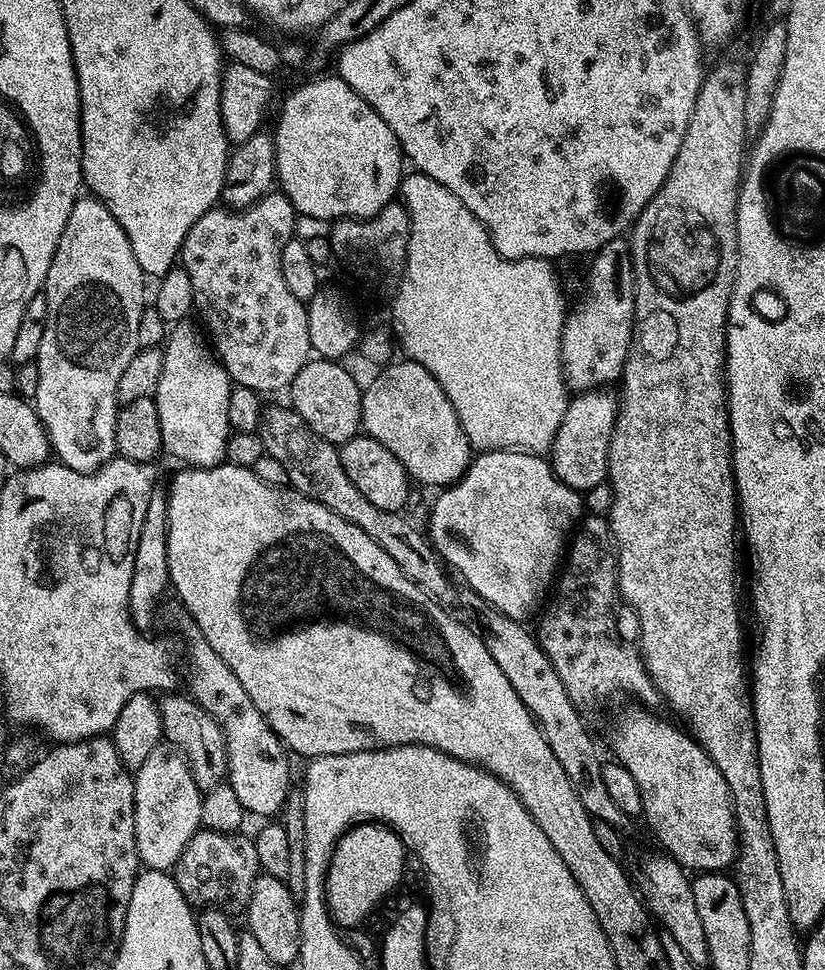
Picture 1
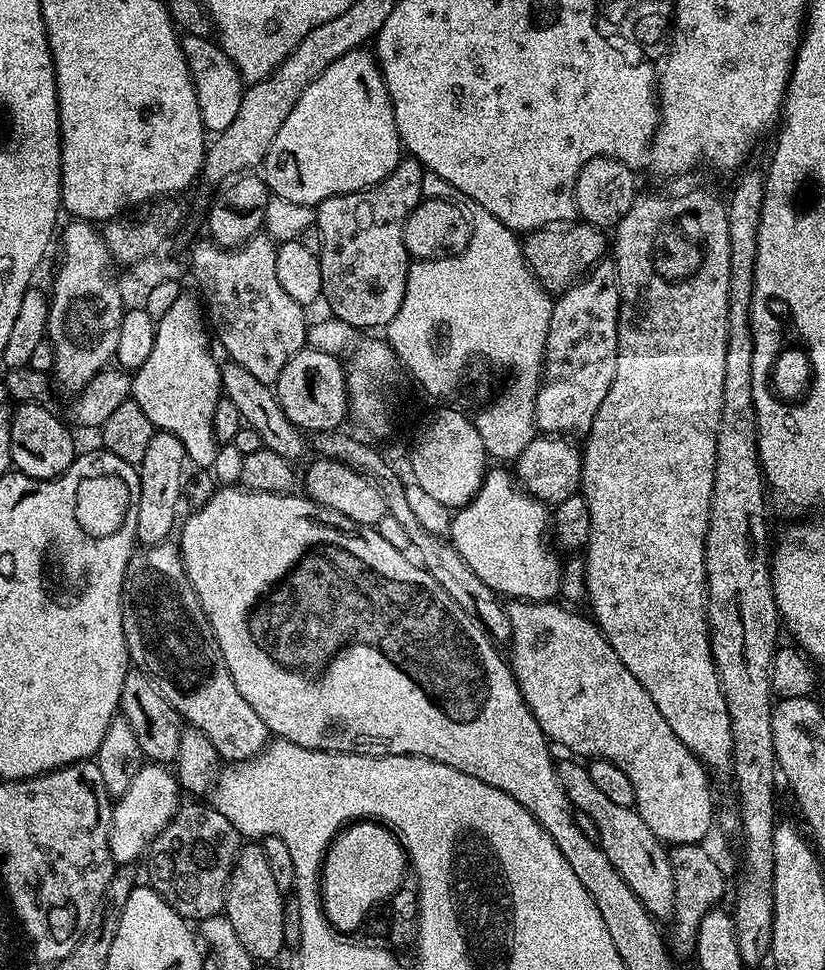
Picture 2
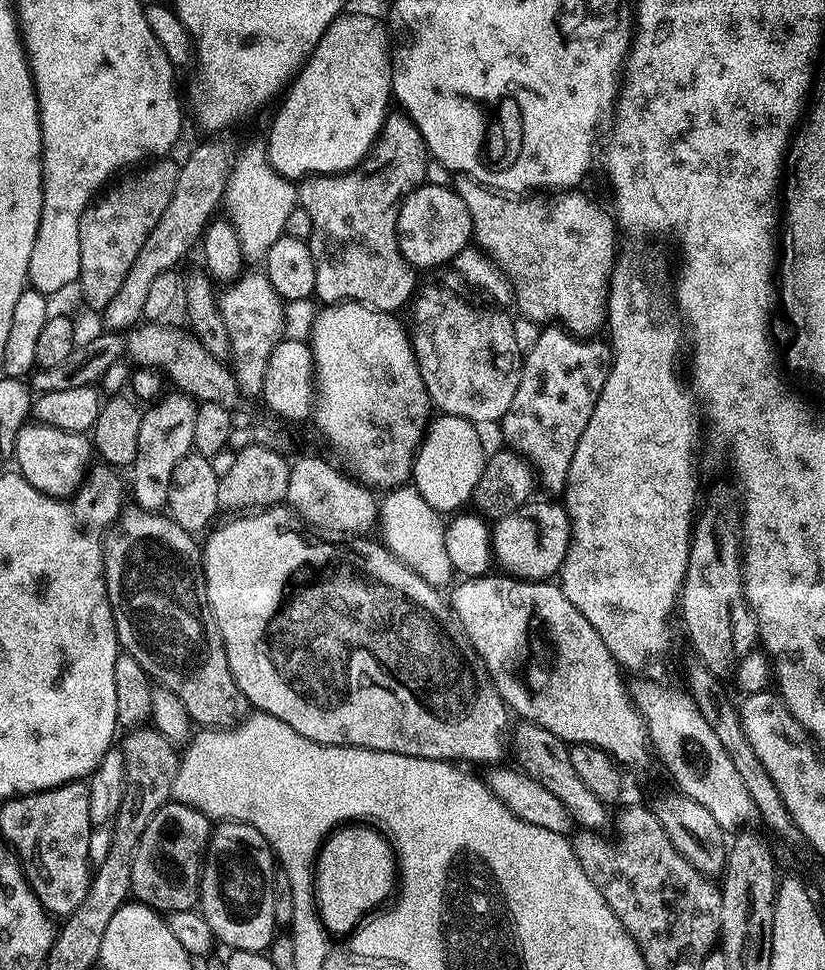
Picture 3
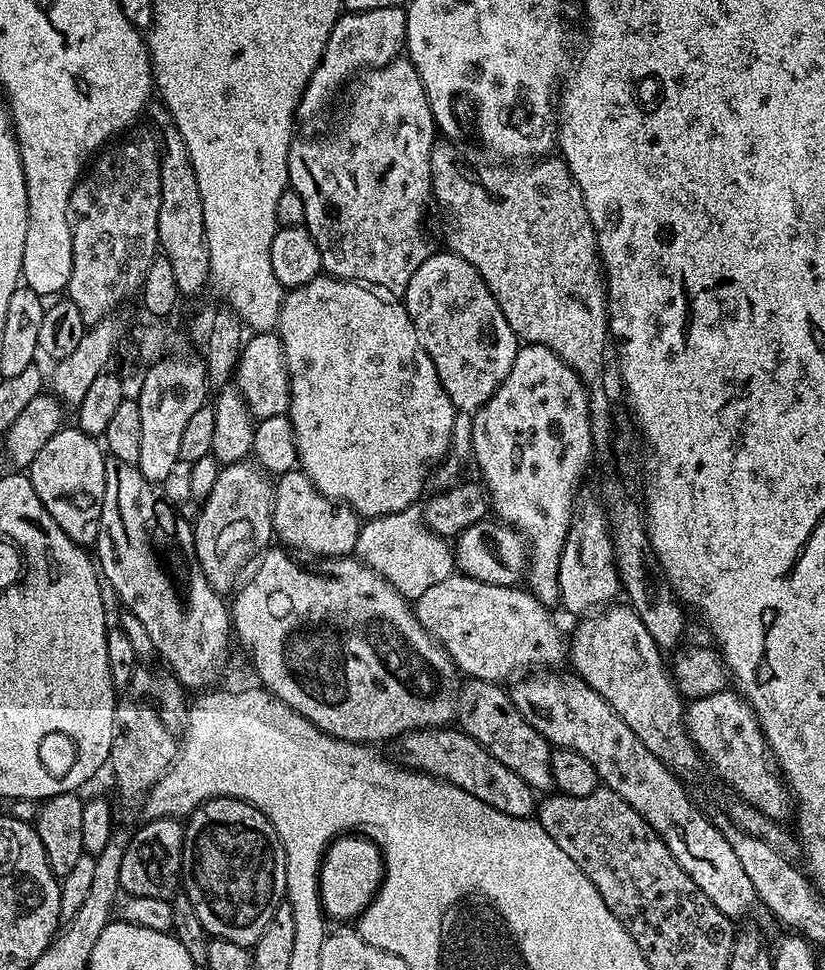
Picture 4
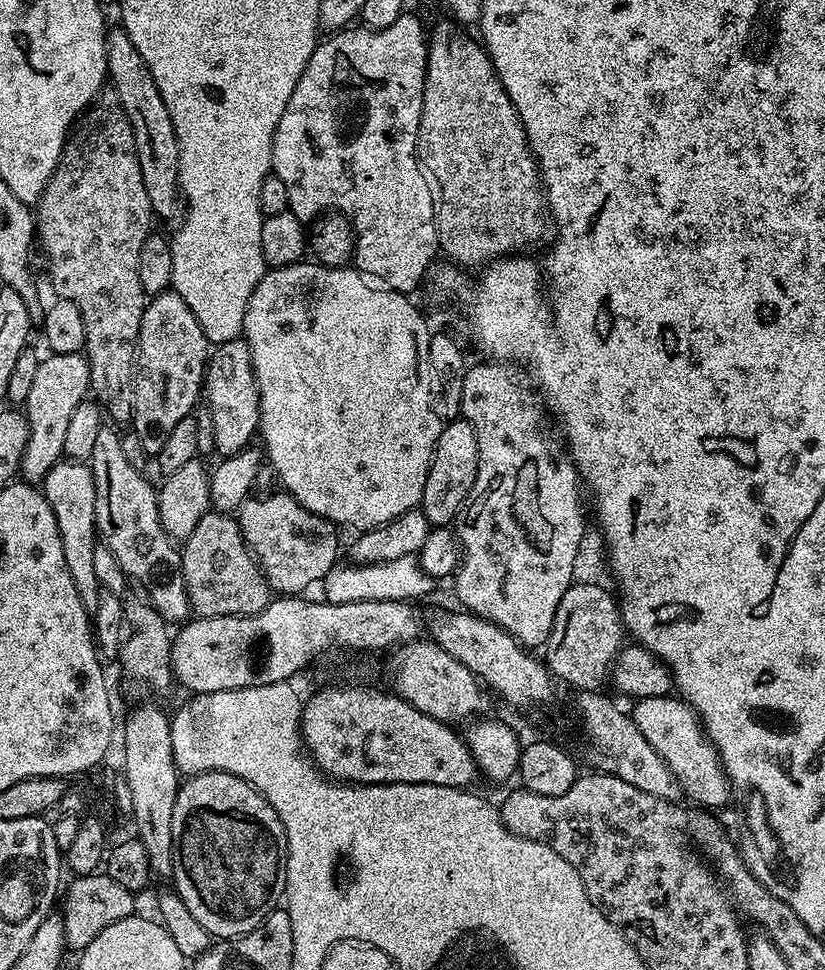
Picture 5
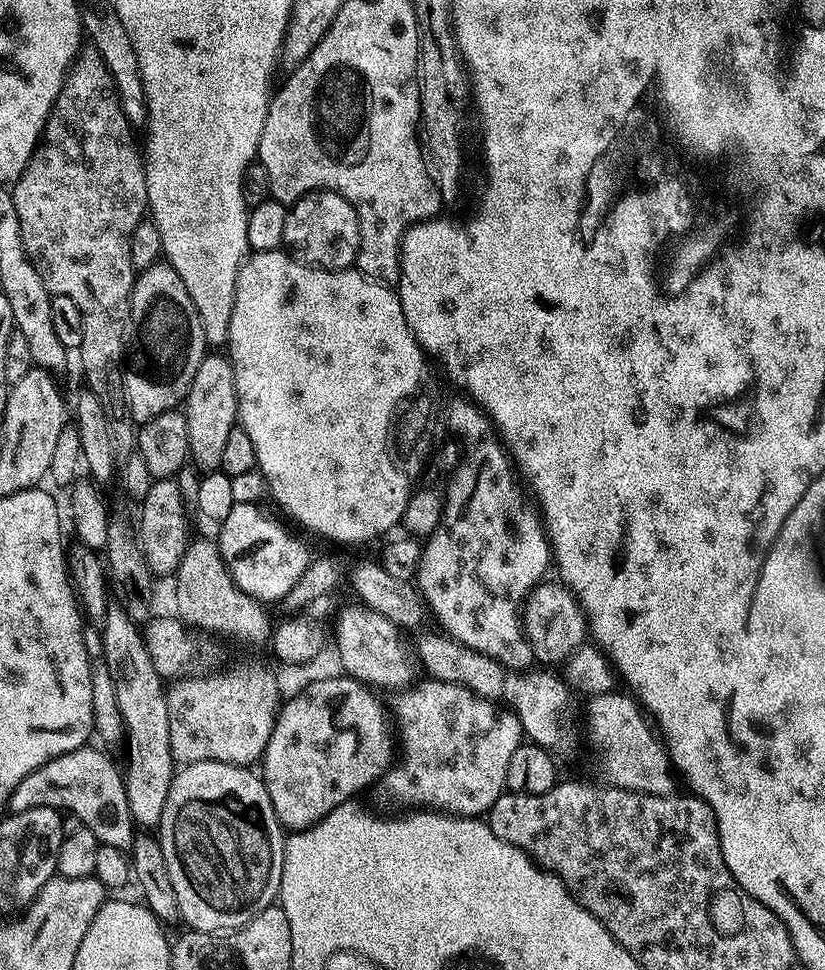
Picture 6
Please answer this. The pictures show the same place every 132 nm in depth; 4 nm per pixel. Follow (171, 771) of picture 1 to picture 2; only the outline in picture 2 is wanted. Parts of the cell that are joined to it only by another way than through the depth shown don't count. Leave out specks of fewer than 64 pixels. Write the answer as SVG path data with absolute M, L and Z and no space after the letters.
M148 762L134 774L130 790L122 794L112 806L112 825L110 826L110 854L117 865L132 866L136 859L147 853L152 840L166 825L172 823L172 815L180 809L182 789L175 775L168 772L163 763Z

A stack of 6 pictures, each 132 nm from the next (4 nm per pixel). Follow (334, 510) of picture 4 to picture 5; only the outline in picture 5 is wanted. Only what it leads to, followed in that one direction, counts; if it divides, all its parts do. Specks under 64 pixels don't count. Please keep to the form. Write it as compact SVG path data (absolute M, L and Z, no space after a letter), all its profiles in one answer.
M277 490L273 496L260 496L257 500L248 498L238 509L238 523L244 541L255 556L268 586L276 594L304 594L311 584L319 585L333 567L338 564L336 551L340 548L340 540L336 537L337 525L324 520L318 514L306 510L293 496L283 490Z

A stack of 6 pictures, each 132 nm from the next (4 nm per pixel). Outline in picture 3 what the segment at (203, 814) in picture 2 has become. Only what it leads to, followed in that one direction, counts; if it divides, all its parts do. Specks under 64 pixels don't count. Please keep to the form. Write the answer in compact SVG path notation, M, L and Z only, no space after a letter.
M169 802L150 818L134 854L131 895L161 914L193 910L200 898L200 869L213 825L207 816L185 804Z

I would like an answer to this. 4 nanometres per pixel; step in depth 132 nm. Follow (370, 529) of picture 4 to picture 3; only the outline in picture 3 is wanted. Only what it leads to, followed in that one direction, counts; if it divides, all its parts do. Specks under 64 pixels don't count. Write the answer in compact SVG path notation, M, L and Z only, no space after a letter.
M401 485L396 489L391 489L385 496L384 500L378 506L378 532L381 532L381 541L389 552L395 554L408 568L414 570L428 585L434 585L439 588L445 586L455 575L455 568L450 562L450 554L446 551L445 530L447 523L445 517L438 511L434 510L422 494L419 494L415 485Z

